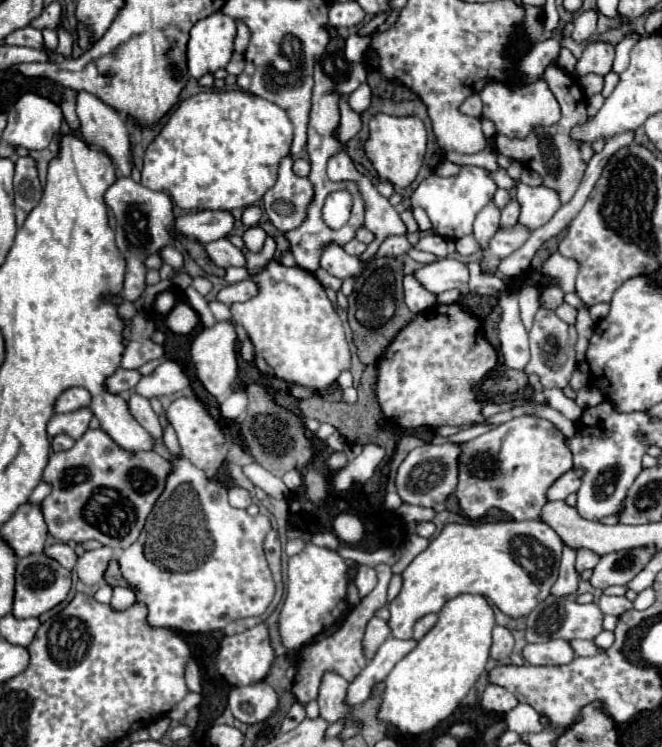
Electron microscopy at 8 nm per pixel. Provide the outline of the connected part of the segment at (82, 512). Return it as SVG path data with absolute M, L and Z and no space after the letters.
M101 428L87 430L71 450L51 452L49 464L43 470L43 482L51 486L51 494L41 502L49 534L61 542L97 540L109 548L129 548L139 538L145 518L165 490L165 480L171 470L173 464L157 452L123 452Z

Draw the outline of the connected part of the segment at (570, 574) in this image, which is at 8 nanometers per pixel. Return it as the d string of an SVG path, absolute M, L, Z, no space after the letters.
M563 544L563 560L559 566L559 578L551 590L553 596L569 596L577 592L579 574L575 572L575 548Z

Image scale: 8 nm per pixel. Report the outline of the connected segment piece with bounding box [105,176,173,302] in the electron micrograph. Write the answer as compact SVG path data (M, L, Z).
M127 176L117 178L105 192L105 204L113 210L117 228L115 228L115 242L119 252L125 256L127 262L127 276L125 276L125 288L121 292L123 300L135 302L143 290L145 290L145 272L143 260L149 254L157 254L159 248L173 242L169 236L169 228L173 224L173 202L165 192L153 192L139 182L133 182Z

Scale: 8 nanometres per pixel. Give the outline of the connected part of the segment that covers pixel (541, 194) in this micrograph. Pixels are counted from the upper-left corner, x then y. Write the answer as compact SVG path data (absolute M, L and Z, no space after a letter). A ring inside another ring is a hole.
M523 182L517 184L517 202L521 206L519 224L525 226L527 230L535 230L547 224L547 220L551 220L551 216L561 206L559 198L549 188L543 188L543 186L531 188Z

